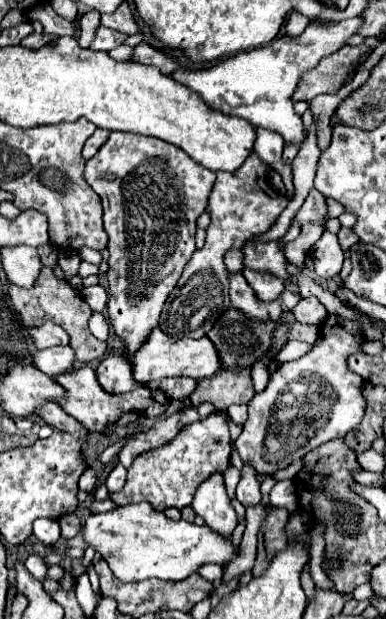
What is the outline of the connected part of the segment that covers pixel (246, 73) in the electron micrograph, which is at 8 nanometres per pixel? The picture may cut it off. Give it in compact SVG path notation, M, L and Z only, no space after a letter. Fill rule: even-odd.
M359 18L341 22L311 20L299 36L283 36L263 48L227 56L213 68L179 70L173 74L173 78L201 94L203 100L211 104L211 108L221 110L223 114L245 118L257 128L261 126L265 130L277 132L283 136L285 144L301 144L305 140L305 126L291 102L295 84L299 82L301 74L315 68L323 56L339 50L345 40L355 34L355 26L359 26Z

